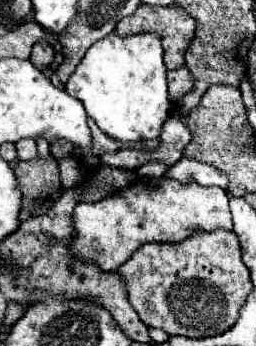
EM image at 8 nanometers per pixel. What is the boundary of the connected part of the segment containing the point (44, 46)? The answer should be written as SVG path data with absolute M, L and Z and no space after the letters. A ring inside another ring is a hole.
M37 41L35 45L33 45L33 51L31 51L31 57L29 57L29 61L37 67L37 69L47 69L47 65L53 61L53 57L55 57L55 51L53 51L53 47L47 43L47 41Z

